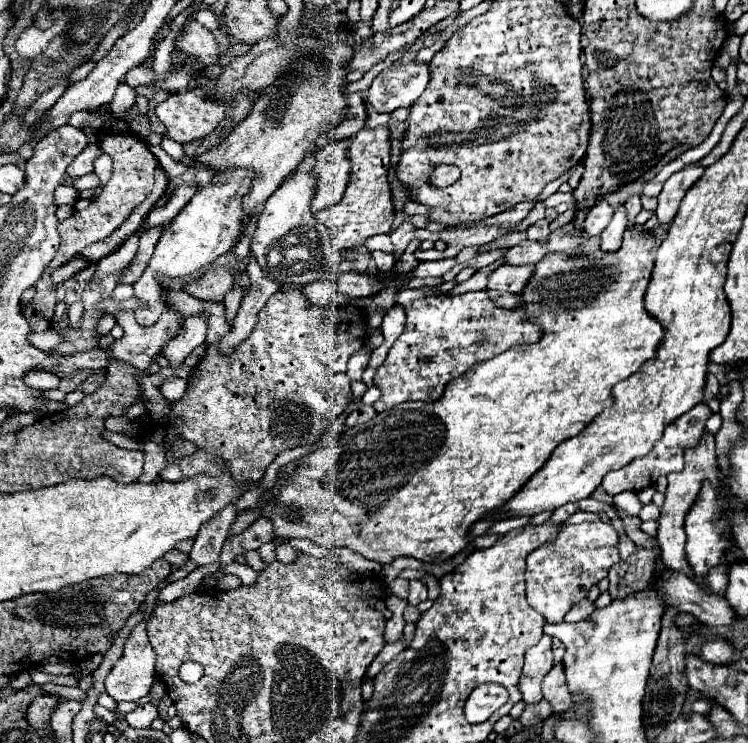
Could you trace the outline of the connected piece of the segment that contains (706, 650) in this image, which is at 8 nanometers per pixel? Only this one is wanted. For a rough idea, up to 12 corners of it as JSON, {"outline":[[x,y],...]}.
{"outline":[[710,639],[702,645],[702,659],[724,665],[732,647],[724,639]]}

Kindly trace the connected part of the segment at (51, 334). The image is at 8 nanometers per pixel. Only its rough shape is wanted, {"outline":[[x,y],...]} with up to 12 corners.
{"outline":[[50,327],[30,333],[28,343],[48,351],[62,343],[60,331]]}

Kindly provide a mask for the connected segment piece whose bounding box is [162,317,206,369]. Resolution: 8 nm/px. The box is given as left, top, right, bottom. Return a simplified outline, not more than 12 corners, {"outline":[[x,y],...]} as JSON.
{"outline":[[204,317],[184,319],[184,329],[162,351],[170,367],[206,339]]}

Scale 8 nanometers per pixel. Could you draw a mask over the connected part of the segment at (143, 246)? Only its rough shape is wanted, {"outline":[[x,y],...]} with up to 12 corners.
{"outline":[[162,227],[144,229],[130,271],[120,283],[132,285],[144,273]]}

